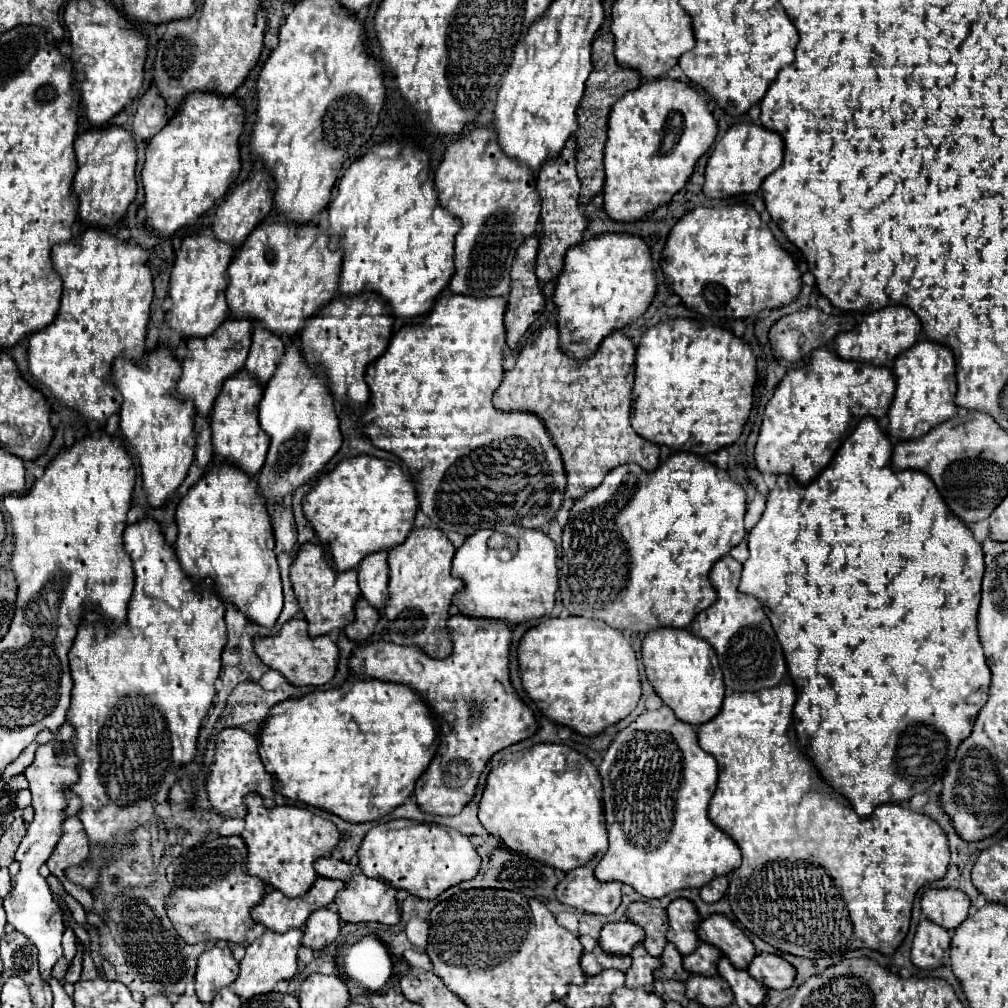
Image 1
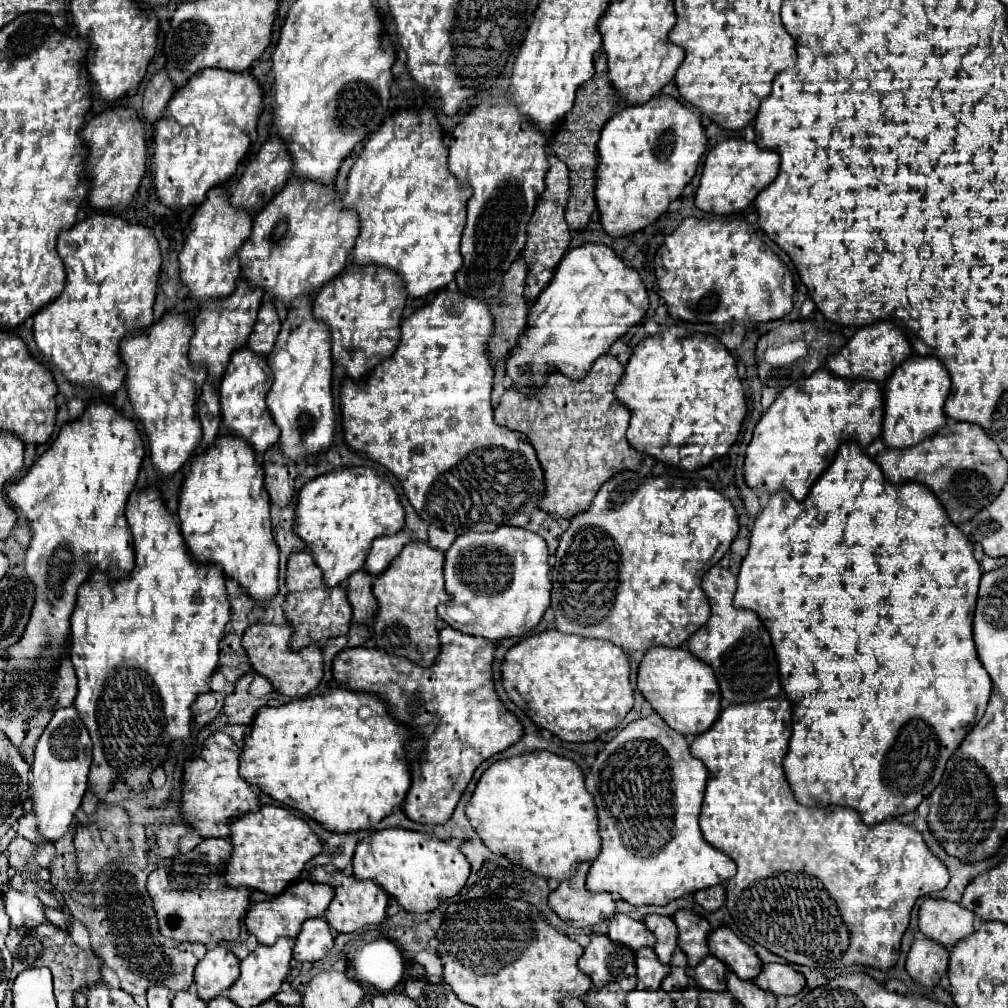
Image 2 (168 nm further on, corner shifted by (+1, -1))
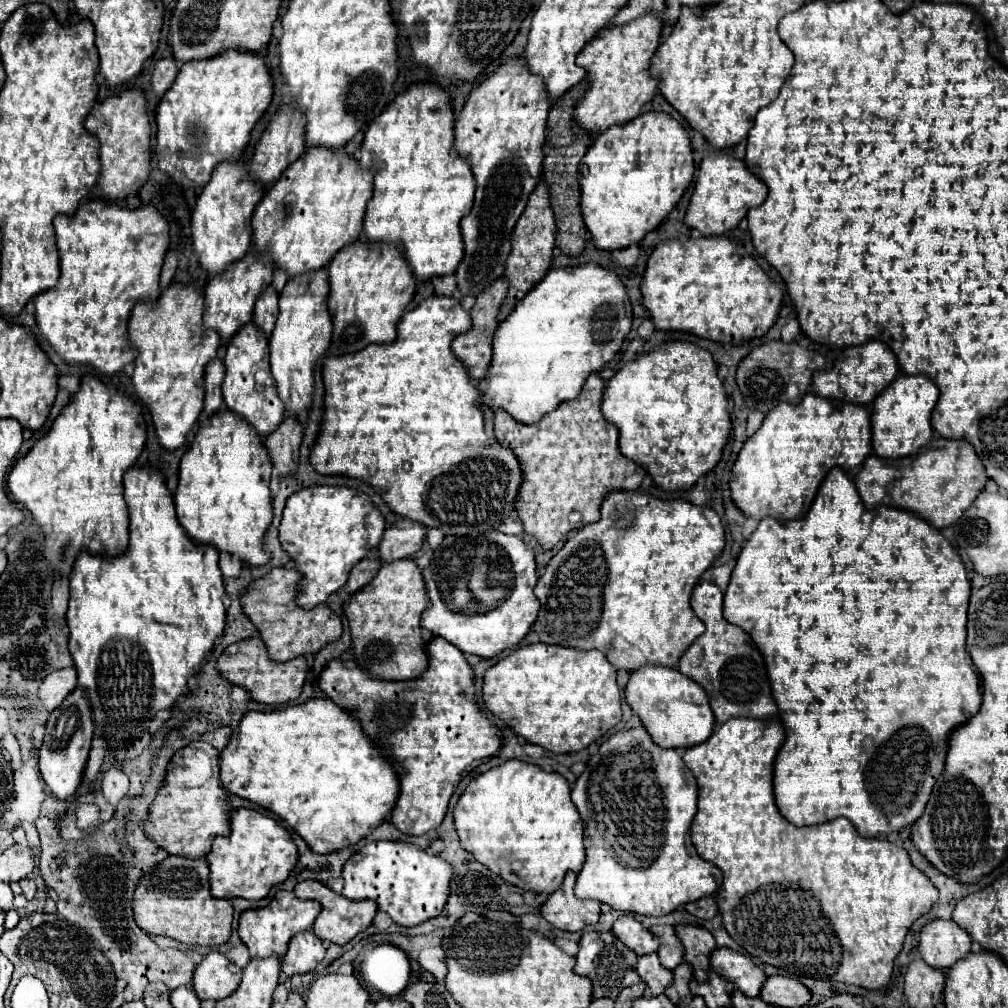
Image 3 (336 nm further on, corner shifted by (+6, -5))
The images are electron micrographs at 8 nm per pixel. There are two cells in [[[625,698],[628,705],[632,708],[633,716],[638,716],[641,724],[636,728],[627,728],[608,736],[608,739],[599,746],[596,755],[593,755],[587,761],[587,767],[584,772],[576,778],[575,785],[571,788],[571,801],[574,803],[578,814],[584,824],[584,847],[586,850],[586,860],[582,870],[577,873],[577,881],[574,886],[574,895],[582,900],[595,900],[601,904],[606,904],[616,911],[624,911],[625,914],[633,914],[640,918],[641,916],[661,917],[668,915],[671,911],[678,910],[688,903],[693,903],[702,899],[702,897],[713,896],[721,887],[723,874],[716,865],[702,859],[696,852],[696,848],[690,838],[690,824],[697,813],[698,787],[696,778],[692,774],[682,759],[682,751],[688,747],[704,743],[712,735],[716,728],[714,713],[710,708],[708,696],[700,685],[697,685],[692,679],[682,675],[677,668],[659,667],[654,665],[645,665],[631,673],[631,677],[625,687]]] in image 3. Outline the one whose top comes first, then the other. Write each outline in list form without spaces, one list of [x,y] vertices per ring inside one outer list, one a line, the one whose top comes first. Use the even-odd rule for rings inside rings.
[[[645,665],[631,673],[624,693],[632,715],[638,716],[640,725],[662,748],[684,751],[704,743],[716,728],[706,692],[692,679],[679,673],[677,668]]]
[[[644,726],[636,728],[627,728],[608,736],[608,739],[599,746],[596,755],[593,755],[587,761],[587,767],[584,772],[576,778],[575,785],[571,788],[571,801],[574,803],[578,814],[584,824],[584,847],[586,850],[586,860],[582,870],[577,873],[577,881],[574,886],[574,895],[582,900],[595,900],[601,904],[606,904],[616,911],[624,911],[625,914],[633,914],[640,918],[641,916],[661,917],[668,915],[671,911],[678,910],[688,903],[693,903],[702,899],[702,897],[713,896],[721,887],[723,874],[716,865],[702,859],[696,852],[696,848],[690,838],[690,824],[697,813],[698,787],[696,778],[692,774],[682,759],[682,751],[672,748],[662,748],[657,745],[650,734],[644,729]]]

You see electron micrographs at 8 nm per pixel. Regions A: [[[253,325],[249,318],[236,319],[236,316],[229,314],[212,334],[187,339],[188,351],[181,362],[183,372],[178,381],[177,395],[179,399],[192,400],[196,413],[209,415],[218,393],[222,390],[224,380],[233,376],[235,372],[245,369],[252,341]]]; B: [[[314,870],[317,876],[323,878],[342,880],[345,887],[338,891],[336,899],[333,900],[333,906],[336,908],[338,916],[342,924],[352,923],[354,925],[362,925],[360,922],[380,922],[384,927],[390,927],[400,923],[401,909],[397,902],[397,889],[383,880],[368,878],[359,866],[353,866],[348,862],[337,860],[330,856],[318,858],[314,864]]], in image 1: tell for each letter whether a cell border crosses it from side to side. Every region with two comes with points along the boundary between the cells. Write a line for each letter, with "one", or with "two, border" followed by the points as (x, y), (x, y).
A: one
B: one

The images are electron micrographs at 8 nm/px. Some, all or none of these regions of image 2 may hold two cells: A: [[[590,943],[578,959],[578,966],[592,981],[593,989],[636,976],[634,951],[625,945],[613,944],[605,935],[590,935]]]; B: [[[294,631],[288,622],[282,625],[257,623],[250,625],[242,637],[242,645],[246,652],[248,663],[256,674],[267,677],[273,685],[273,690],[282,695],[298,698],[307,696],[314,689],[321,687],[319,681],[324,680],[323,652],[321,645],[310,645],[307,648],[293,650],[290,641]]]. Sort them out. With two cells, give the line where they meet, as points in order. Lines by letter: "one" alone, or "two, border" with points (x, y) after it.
A: one
B: one

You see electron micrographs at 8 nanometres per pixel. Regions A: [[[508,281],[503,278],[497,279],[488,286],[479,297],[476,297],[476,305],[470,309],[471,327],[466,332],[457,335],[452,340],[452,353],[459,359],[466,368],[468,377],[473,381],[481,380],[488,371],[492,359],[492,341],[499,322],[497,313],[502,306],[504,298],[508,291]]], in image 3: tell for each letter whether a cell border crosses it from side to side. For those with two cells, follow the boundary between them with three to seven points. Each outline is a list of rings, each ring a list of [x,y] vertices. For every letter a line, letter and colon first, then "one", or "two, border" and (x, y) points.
A: one

